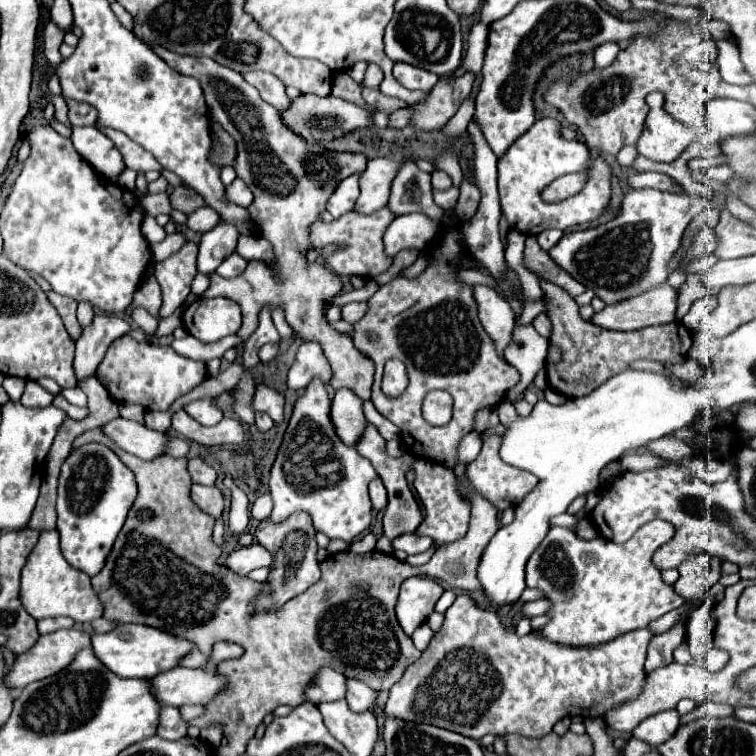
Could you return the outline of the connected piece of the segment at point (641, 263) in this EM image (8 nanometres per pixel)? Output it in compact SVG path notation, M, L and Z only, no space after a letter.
M651 188L627 192L621 214L615 220L597 228L567 232L549 250L549 256L585 288L591 288L595 296L613 304L663 284L669 274L667 262L679 248L687 224L705 208L721 212L725 206L727 196L723 192L715 192L711 200Z

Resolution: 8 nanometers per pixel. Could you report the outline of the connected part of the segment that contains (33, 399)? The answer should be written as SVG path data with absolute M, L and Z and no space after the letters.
M29 380L25 386L25 394L21 398L21 404L27 408L47 408L53 404L53 394L49 394L47 390L43 390L37 382Z

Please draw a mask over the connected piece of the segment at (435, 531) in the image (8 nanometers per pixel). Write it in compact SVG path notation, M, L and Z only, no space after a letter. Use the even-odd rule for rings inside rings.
M417 460L413 464L413 470L415 470L413 486L417 490L419 500L425 506L425 520L417 528L419 534L431 536L437 544L454 542L459 538L463 538L463 534L467 534L467 528L469 528L469 510L471 510L471 506L455 490L455 474L453 474L453 470L445 468L443 464L435 464L431 460Z

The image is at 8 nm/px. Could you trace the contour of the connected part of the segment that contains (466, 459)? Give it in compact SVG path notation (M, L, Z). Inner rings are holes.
M469 432L463 436L457 448L457 464L469 464L481 452L481 440L477 432Z

